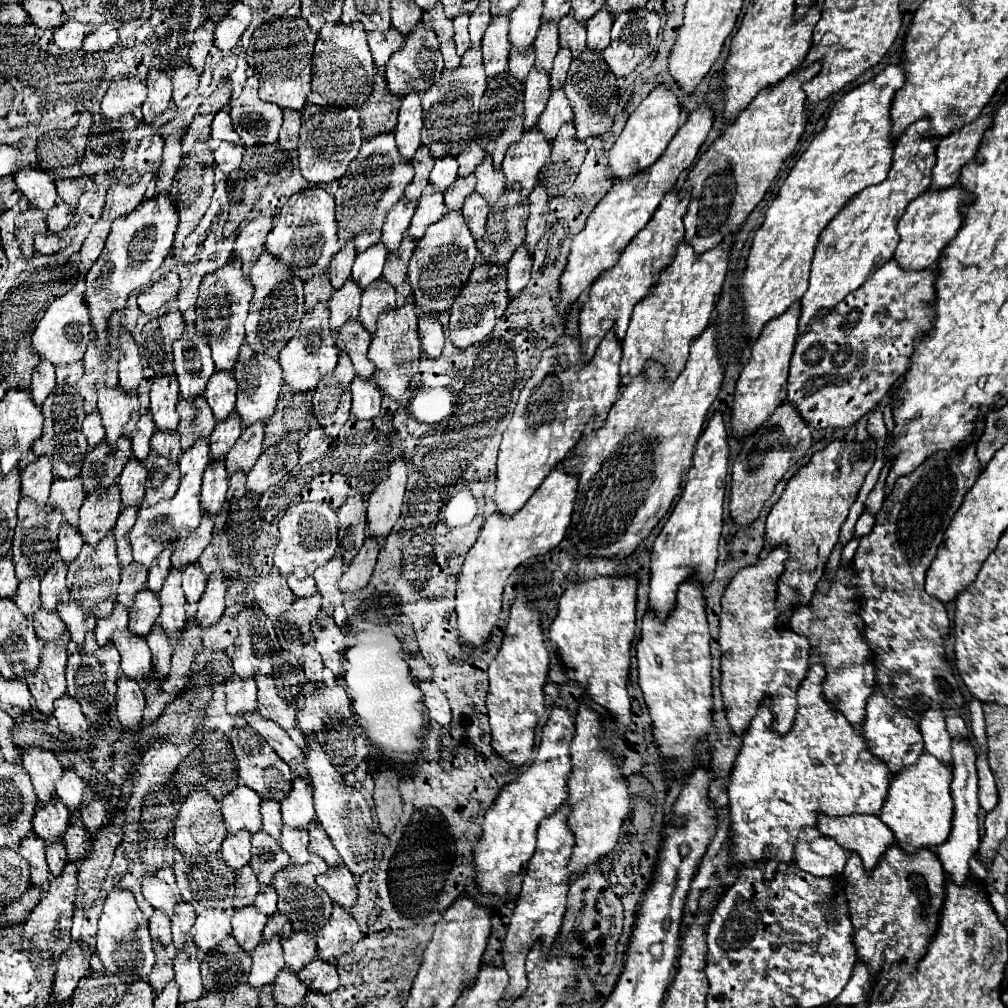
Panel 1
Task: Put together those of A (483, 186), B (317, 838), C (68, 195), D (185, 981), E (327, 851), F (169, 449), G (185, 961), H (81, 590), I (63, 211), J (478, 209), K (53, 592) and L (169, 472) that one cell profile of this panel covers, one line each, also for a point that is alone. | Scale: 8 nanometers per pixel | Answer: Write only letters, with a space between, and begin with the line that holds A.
A
B E
C
D G
F
H
I
J
K
L

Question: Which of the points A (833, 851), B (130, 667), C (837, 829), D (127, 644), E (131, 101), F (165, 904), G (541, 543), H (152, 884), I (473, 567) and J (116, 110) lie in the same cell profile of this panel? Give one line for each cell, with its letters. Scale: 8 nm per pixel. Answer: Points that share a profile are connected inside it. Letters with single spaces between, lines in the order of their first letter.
A
B D
C
E J
F H
G I

